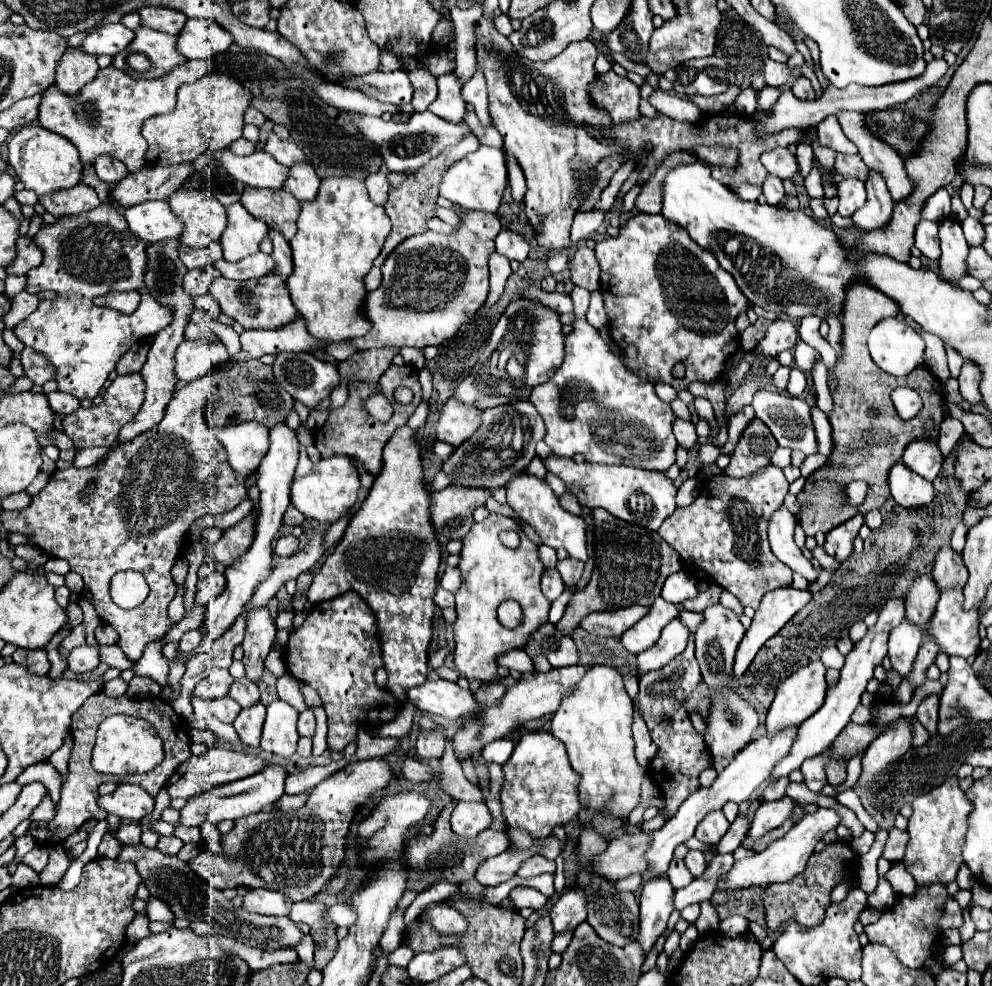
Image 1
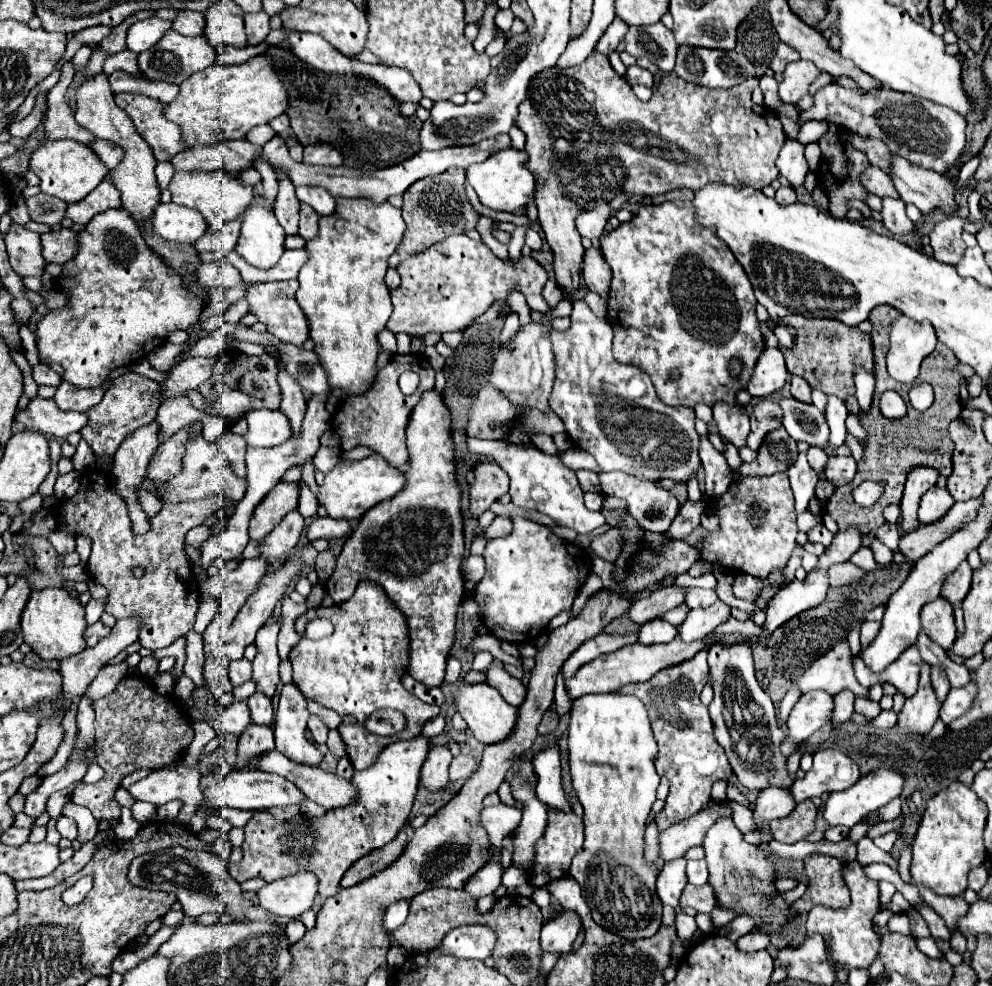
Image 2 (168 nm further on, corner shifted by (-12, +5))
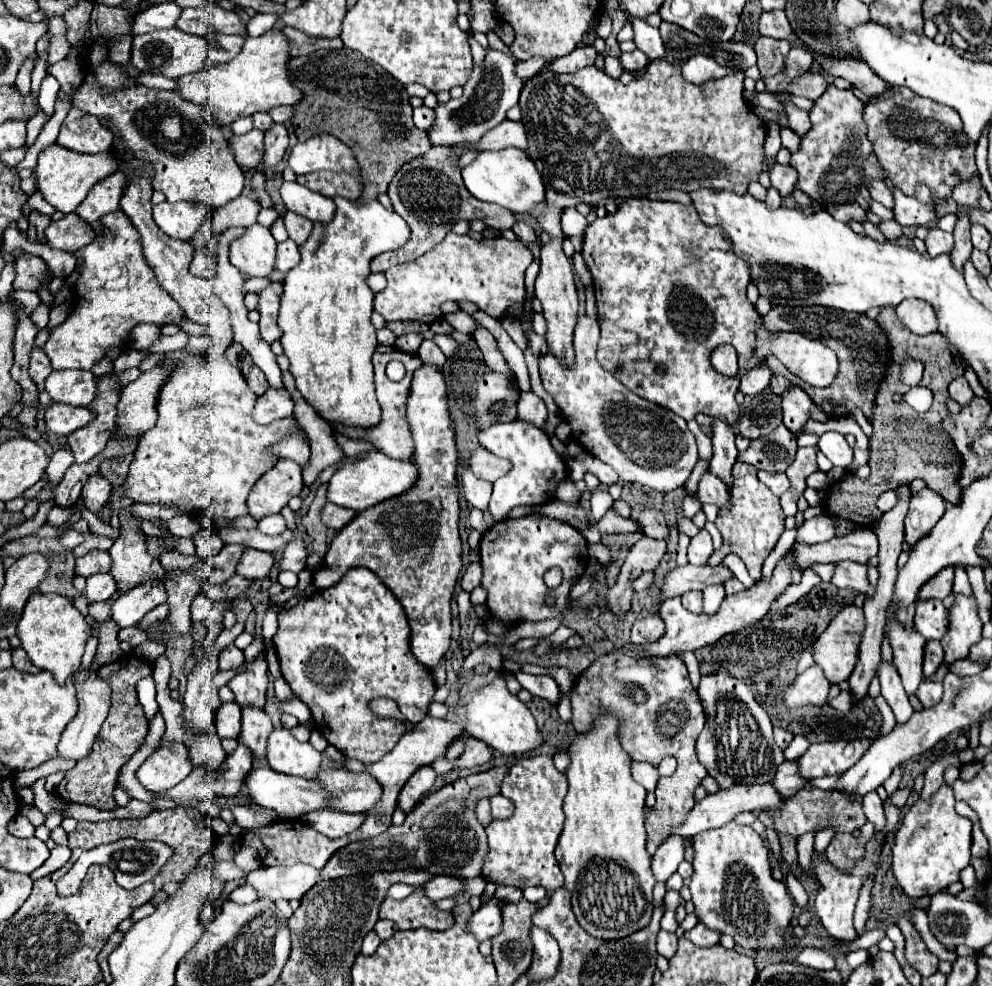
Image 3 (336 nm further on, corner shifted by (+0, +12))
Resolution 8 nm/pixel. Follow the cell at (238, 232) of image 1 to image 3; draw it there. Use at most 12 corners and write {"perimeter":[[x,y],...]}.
{"perimeter":[[262,224],[230,244],[230,262],[252,276],[274,270],[276,240]]}

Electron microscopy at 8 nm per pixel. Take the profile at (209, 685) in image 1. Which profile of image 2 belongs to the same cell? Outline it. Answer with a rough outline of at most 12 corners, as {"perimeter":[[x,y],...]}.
{"perimeter":[[248,659],[230,663],[234,687],[250,681],[252,663]]}

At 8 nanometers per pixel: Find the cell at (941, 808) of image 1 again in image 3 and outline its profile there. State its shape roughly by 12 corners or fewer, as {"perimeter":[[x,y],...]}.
{"perimeter":[[942,784],[906,812],[892,872],[934,896],[970,864],[972,822]]}

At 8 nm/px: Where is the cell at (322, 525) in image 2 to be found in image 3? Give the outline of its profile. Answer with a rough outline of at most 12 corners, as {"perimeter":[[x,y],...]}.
{"perimeter":[[326,504],[320,514],[324,526],[344,528],[354,510]]}

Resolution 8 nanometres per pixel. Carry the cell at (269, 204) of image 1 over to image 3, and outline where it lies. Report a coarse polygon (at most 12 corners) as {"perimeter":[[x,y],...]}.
{"perimeter":[[296,212],[284,214],[288,236],[298,246],[312,232],[312,222]]}

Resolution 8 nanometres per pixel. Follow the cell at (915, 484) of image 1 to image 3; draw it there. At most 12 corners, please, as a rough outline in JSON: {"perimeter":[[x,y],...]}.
{"perimeter":[[916,492],[906,514],[906,544],[914,546],[942,518],[944,498]]}

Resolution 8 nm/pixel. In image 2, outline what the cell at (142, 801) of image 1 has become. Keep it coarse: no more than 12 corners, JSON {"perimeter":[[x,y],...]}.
{"perimeter":[[180,759],[134,783],[136,801],[183,808],[175,821],[186,825],[191,806],[202,805],[200,773]]}

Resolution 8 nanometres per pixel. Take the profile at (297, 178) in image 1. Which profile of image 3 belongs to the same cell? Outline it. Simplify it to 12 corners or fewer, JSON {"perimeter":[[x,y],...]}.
{"perimeter":[[282,182],[284,206],[312,222],[328,222],[334,202],[298,182]]}

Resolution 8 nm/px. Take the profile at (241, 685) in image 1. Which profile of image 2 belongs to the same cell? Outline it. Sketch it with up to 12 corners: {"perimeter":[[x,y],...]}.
{"perimeter":[[254,693],[248,699],[252,721],[272,725],[274,709],[270,697]]}

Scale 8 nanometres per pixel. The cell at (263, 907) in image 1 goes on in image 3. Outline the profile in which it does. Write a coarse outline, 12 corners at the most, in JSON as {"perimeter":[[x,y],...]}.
{"perimeter":[[308,864],[246,876],[258,898],[300,900],[320,878]]}

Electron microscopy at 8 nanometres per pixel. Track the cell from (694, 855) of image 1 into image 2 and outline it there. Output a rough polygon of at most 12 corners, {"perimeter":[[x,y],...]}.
{"perimeter":[[688,861],[688,881],[704,885],[708,881],[706,861]]}

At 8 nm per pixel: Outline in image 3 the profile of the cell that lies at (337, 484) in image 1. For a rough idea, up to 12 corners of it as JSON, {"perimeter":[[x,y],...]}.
{"perimeter":[[380,450],[342,464],[332,504],[362,512],[416,482],[412,460]]}

